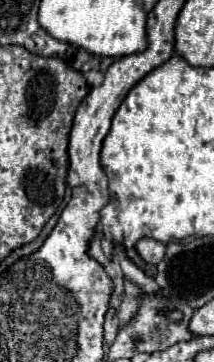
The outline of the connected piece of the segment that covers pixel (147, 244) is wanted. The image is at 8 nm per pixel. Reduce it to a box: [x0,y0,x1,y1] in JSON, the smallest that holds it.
[136,239,166,265]

